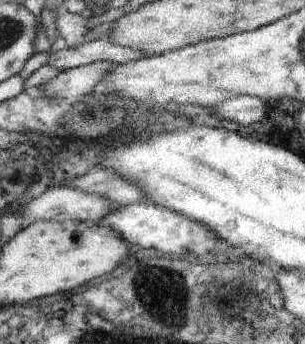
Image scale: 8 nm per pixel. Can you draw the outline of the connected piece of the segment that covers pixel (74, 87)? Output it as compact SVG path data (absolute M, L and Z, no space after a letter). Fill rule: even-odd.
M103 61L61 72L44 88L44 95L55 101L93 98L95 87L107 77L113 67L115 64Z

